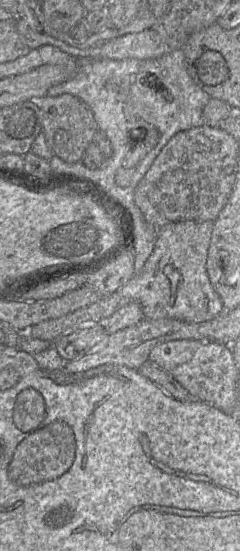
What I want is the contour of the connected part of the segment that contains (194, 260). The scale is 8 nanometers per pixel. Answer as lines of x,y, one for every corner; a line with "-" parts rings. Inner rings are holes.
209,220
209,221
204,221
204,222
196,222
196,221
180,221
180,222
172,222
168,223
162,227
159,228
158,230
158,236
156,239
155,247
150,254
144,268
142,271
137,273
136,276
133,276
133,278
125,284
122,288
120,288
118,291
101,297
99,300
96,302
92,303
91,305
77,309
71,313
68,313
64,316
61,316
59,318
55,319
49,319
42,321
34,326
32,326
27,332
22,332
22,333
28,333
31,337
38,338
41,340
46,340
48,342
54,342
57,340
60,336
66,334
67,332
76,329
77,327
82,327
84,325
89,325
89,324
97,324
97,323
104,323
116,310
119,308
123,307
124,305
128,304
129,302
135,301
138,302
142,306
143,314
144,314
144,319
178,319
182,321
187,321
187,322
193,322
193,323
201,323
205,321
212,320
216,318
219,314
221,314
224,310
224,305
221,297
219,294
215,291
214,287
212,286
209,277
207,275
206,271
206,261
207,261
207,254
208,254
208,248
210,245
211,241
211,235
213,231
213,226
214,226
214,221

